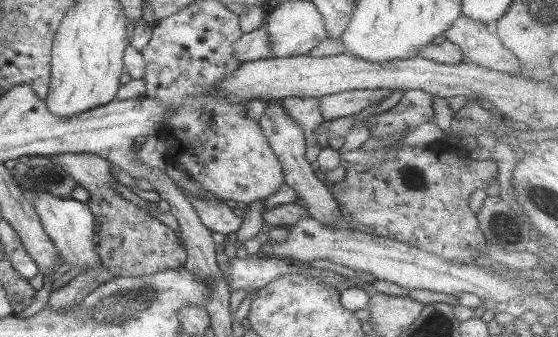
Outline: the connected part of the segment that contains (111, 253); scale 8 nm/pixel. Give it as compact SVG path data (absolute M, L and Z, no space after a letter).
M90 152L50 154L47 156L57 164L89 194L87 207L93 218L99 221L97 232L97 256L103 268L113 277L149 275L161 272L165 268L181 267L186 260L186 253L181 248L173 230L164 226L151 215L133 206L131 202L119 198L111 190L113 178L110 176L108 162Z

